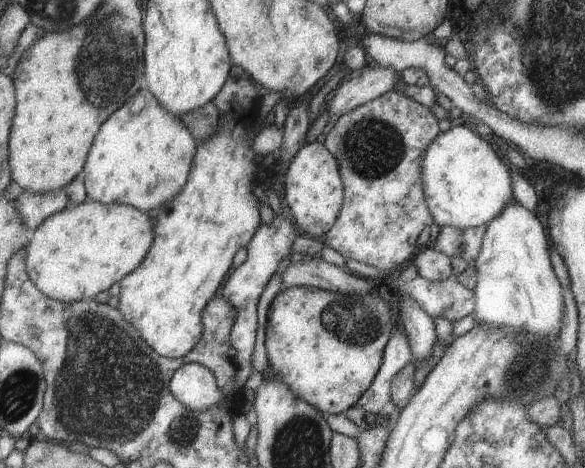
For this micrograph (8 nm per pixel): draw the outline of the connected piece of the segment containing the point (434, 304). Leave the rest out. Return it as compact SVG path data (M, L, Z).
M396 276L390 278L397 280L396 287L400 293L417 299L432 317L445 317L455 322L475 310L475 293L458 282L456 276L442 281L430 281L420 276L411 281L402 281Z

